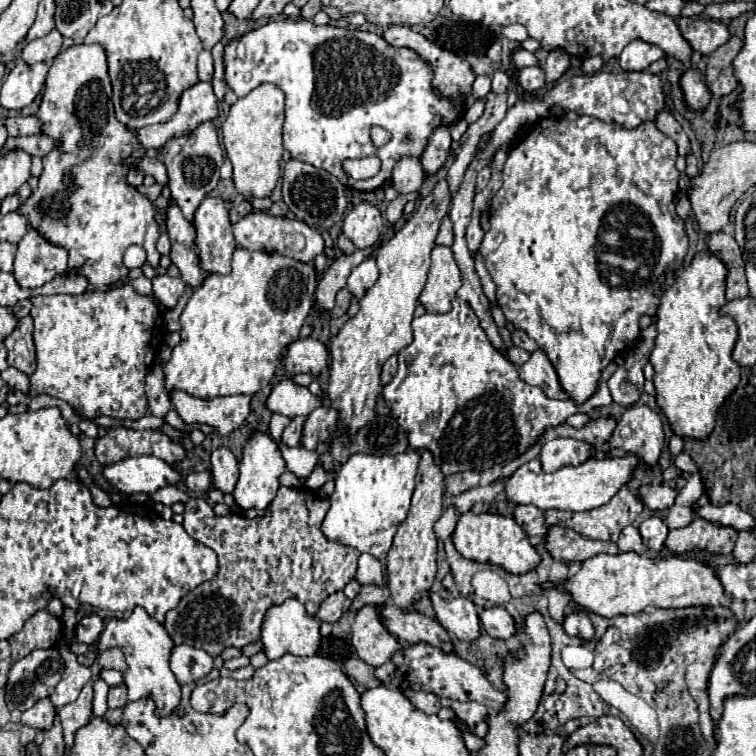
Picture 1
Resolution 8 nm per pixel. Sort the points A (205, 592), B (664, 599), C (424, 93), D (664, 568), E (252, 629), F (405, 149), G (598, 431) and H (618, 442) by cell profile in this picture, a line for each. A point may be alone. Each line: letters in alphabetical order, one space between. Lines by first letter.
A E
B D
C F
G
H

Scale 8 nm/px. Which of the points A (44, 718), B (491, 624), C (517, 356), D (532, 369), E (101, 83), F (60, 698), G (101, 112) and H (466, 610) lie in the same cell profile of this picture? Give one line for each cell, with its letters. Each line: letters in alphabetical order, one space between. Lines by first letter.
A
B
C
D
E G
F
H

